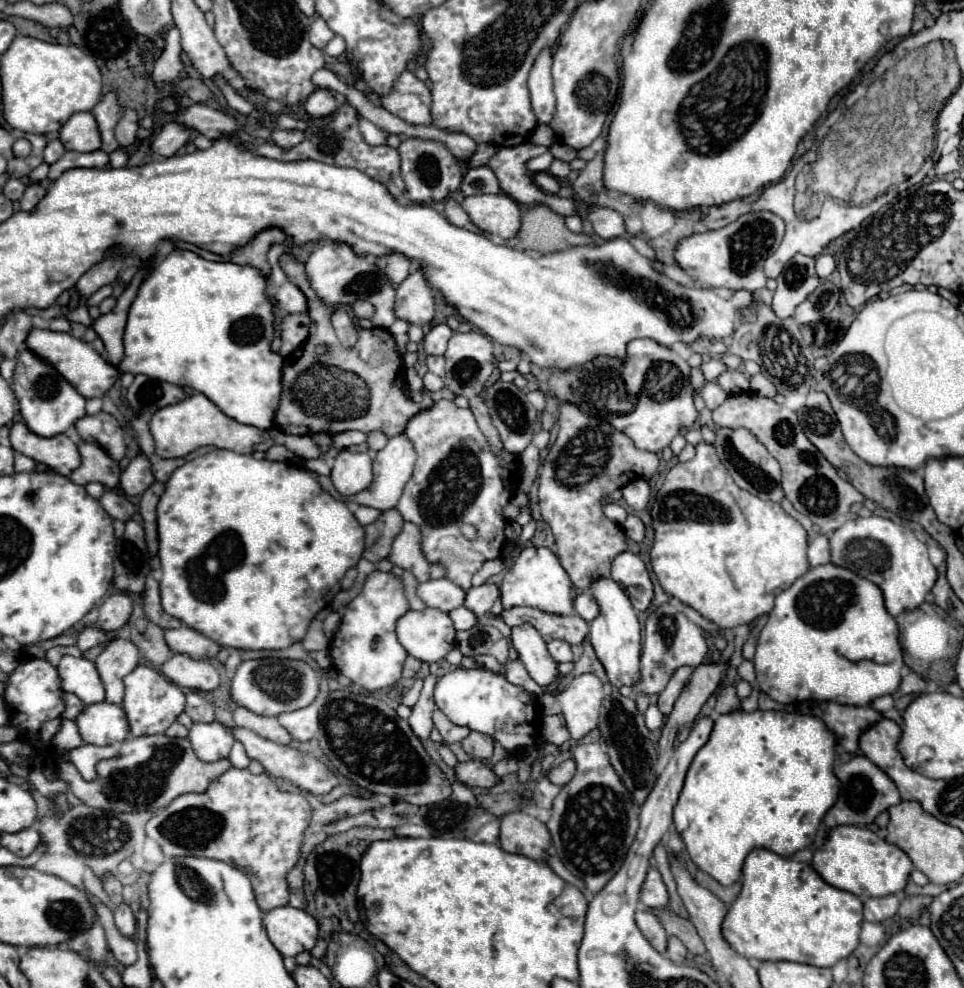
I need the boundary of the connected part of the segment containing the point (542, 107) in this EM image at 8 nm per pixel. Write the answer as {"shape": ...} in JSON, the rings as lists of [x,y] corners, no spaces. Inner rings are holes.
{"shape":[[[544,49],[538,55],[538,59],[530,71],[530,79],[528,79],[532,109],[538,119],[538,125],[548,125],[552,121],[554,109],[556,109],[550,67],[552,67],[552,55],[550,55],[550,49]]]}

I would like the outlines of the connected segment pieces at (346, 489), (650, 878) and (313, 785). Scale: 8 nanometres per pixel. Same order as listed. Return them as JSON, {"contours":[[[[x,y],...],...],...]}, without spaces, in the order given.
{"contours":[[[[344,449],[334,459],[330,479],[342,495],[356,495],[356,493],[368,489],[370,481],[374,479],[372,459],[368,457],[368,453]]],[[[656,867],[648,869],[646,881],[642,883],[642,889],[640,889],[640,901],[646,907],[666,907],[666,903],[668,903],[668,891],[666,891],[662,875]]],[[[232,729],[232,735],[244,743],[246,747],[246,753],[250,759],[258,759],[264,769],[274,775],[274,777],[282,777],[282,779],[288,779],[290,783],[294,783],[296,787],[308,791],[308,793],[314,793],[314,795],[324,795],[324,793],[330,793],[336,785],[340,783],[350,783],[350,779],[346,777],[340,777],[336,771],[332,771],[324,761],[320,761],[318,757],[310,755],[310,753],[302,753],[300,749],[294,749],[290,745],[278,745],[274,741],[268,741],[268,739],[262,739],[258,737],[254,731],[248,731],[248,729]]]]}

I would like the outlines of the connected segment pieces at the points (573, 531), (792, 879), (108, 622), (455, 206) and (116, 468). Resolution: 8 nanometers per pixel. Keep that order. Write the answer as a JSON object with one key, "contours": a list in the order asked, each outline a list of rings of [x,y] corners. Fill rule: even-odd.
{"contours":[[[[570,403],[560,405],[558,427],[558,439],[550,447],[538,477],[538,497],[542,517],[550,525],[556,539],[560,565],[566,569],[570,581],[578,589],[588,589],[592,579],[610,575],[612,563],[612,579],[626,591],[634,609],[644,611],[654,597],[648,569],[638,555],[626,551],[626,535],[618,523],[604,515],[602,497],[624,487],[636,477],[648,479],[654,475],[658,455],[636,449],[630,437],[626,437],[622,431],[616,431],[606,421],[586,415]]],[[[754,849],[744,861],[742,891],[724,917],[722,935],[734,951],[748,959],[798,961],[814,967],[832,967],[836,961],[848,957],[856,949],[860,925],[862,903],[856,895],[828,885],[808,863],[780,857],[768,849]]],[[[118,591],[104,597],[98,605],[98,627],[102,631],[116,631],[120,629],[132,613],[132,599]]],[[[452,199],[446,201],[446,211],[444,211],[444,215],[446,215],[446,219],[448,219],[452,225],[456,225],[456,227],[470,229],[472,233],[482,233],[482,231],[470,221],[470,217],[468,217],[466,211],[460,207],[460,203],[456,203],[456,201],[452,201]]],[[[80,441],[78,451],[82,457],[82,465],[74,473],[70,473],[70,481],[78,485],[98,481],[108,489],[116,489],[120,485],[120,465],[100,445]]]]}

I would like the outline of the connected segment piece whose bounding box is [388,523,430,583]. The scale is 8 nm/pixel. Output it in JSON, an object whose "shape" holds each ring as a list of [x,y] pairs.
{"shape":[[[404,523],[388,559],[406,571],[412,571],[420,583],[430,579],[430,561],[426,561],[422,553],[422,533],[414,523]]]}

